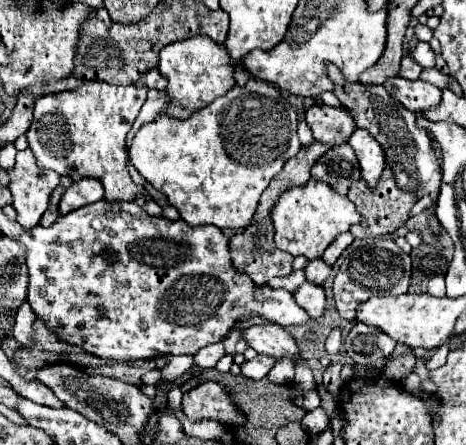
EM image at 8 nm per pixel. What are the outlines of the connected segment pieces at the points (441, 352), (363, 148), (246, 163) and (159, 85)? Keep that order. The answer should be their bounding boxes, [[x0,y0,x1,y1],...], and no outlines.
[[427,345,449,369],[349,129,385,187],[129,79,299,229],[135,67,167,89]]

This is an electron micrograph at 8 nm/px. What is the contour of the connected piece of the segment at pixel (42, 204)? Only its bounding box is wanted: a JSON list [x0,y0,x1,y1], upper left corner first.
[7,149,59,229]

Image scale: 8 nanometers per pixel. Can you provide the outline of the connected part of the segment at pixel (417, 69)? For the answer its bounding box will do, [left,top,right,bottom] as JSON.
[399,55,423,79]

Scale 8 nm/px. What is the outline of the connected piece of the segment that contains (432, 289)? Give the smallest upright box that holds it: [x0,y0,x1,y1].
[427,275,445,297]

